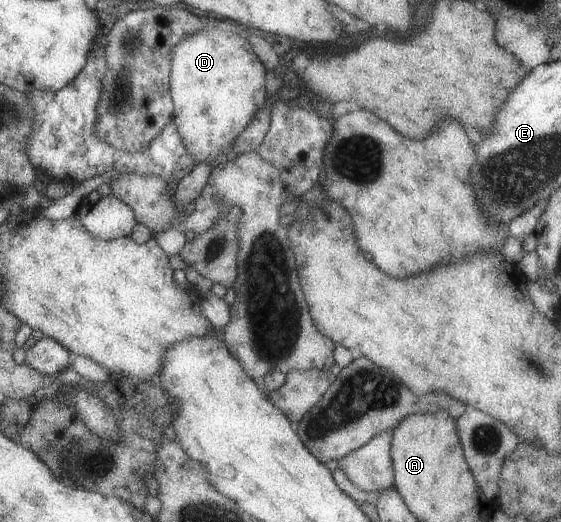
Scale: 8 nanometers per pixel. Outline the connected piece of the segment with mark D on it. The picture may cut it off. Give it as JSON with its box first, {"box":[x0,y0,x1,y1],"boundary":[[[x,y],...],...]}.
{"box":[169,26,268,167],"boundary":[[[206,26],[192,36],[186,36],[170,50],[169,90],[173,102],[173,123],[186,152],[194,158],[194,164],[210,164],[211,167],[228,162],[232,152],[232,142],[248,126],[252,116],[268,106],[265,90],[264,68],[250,44],[243,36],[226,31],[217,26]]]}

